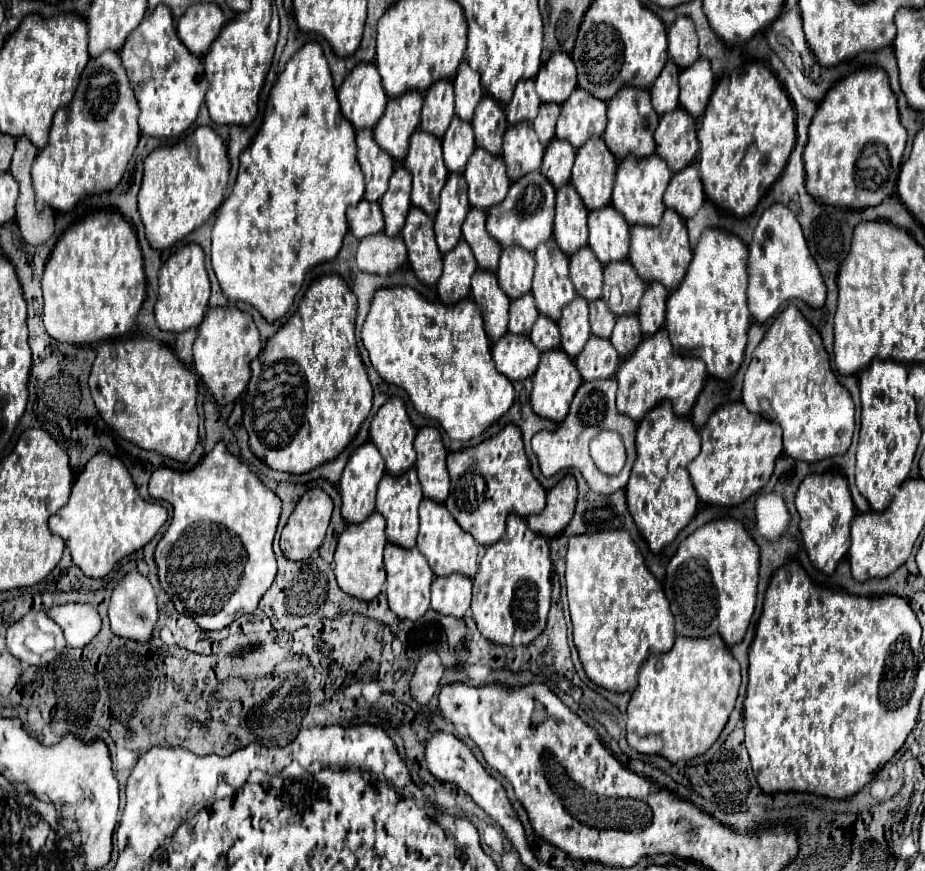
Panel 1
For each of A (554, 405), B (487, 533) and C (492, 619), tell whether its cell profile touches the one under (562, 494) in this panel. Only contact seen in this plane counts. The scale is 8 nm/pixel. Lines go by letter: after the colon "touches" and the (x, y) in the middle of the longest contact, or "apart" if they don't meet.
A: apart
B: touches (542, 509)
C: touches (534, 531)

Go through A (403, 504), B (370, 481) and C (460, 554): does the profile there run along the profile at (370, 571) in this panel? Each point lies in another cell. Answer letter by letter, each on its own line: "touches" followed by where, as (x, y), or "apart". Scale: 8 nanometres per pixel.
A: touches (385, 524)
B: touches (362, 521)
C: apart

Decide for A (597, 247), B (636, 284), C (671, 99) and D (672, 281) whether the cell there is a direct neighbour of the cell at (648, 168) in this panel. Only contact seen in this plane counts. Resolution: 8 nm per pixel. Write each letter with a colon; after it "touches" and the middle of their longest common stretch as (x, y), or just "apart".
A: touches (620, 214)
B: apart
C: apart
D: touches (649, 224)

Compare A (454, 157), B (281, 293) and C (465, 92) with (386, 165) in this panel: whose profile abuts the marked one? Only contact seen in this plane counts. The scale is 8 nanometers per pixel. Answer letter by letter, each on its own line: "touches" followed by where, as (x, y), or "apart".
A: apart
B: touches (359, 165)
C: apart

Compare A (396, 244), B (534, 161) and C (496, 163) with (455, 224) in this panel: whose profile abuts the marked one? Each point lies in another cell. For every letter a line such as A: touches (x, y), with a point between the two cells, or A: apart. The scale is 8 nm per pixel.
A: apart
B: apart
C: touches (466, 190)

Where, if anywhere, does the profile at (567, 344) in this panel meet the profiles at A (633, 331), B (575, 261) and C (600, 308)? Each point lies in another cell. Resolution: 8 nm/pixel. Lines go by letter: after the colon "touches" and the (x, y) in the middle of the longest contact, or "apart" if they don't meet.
A: apart
B: touches (582, 297)
C: touches (589, 317)

